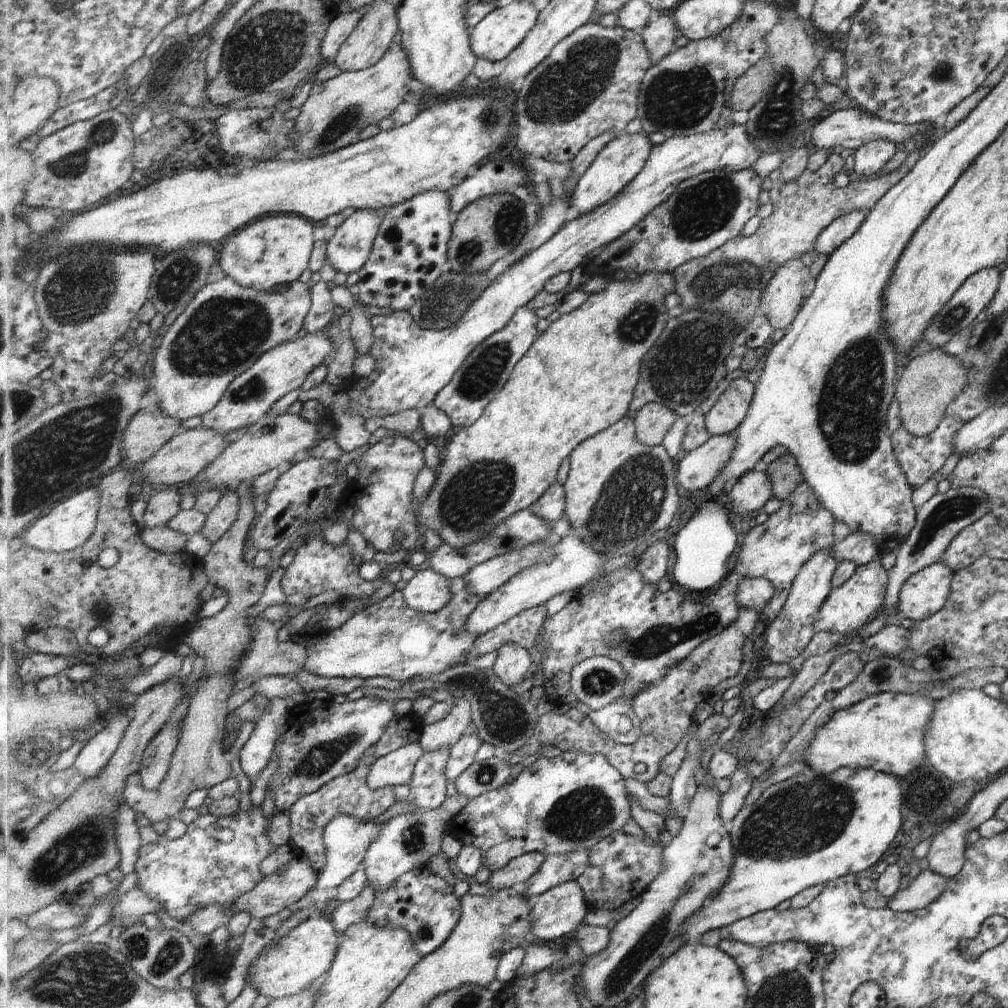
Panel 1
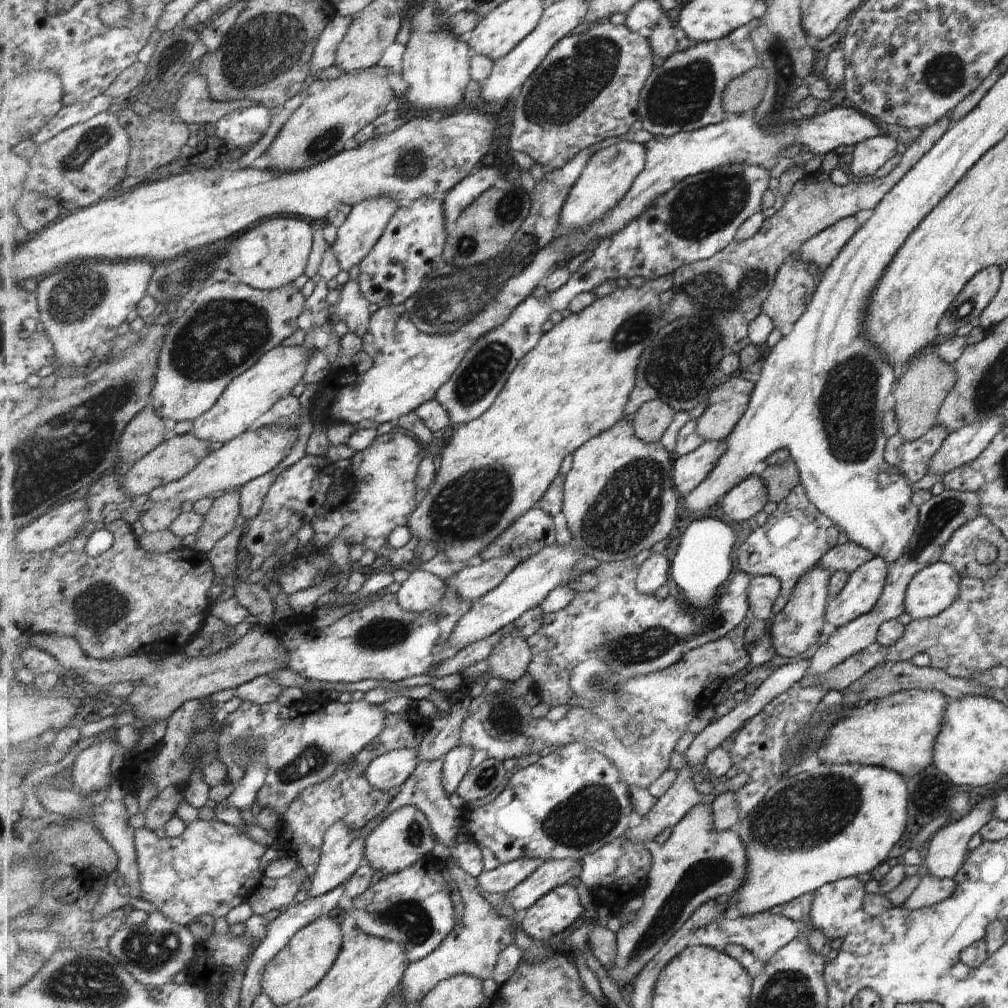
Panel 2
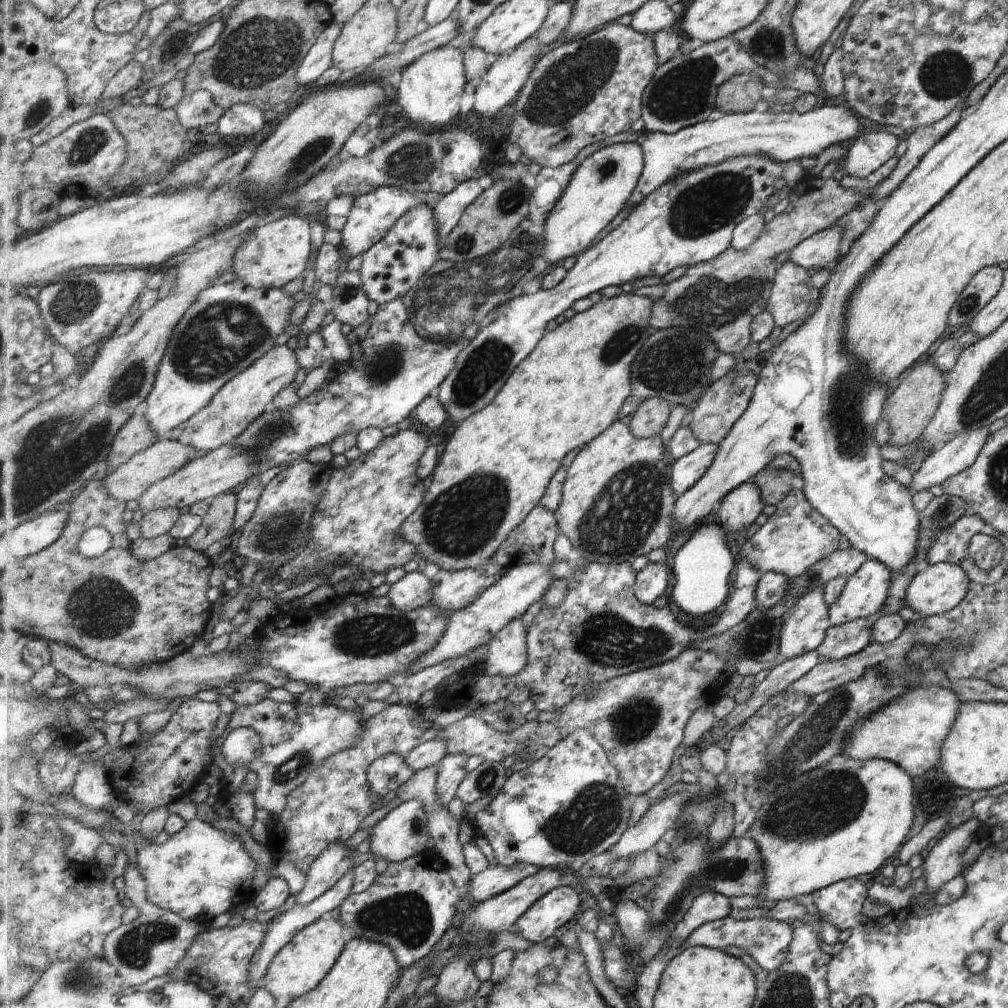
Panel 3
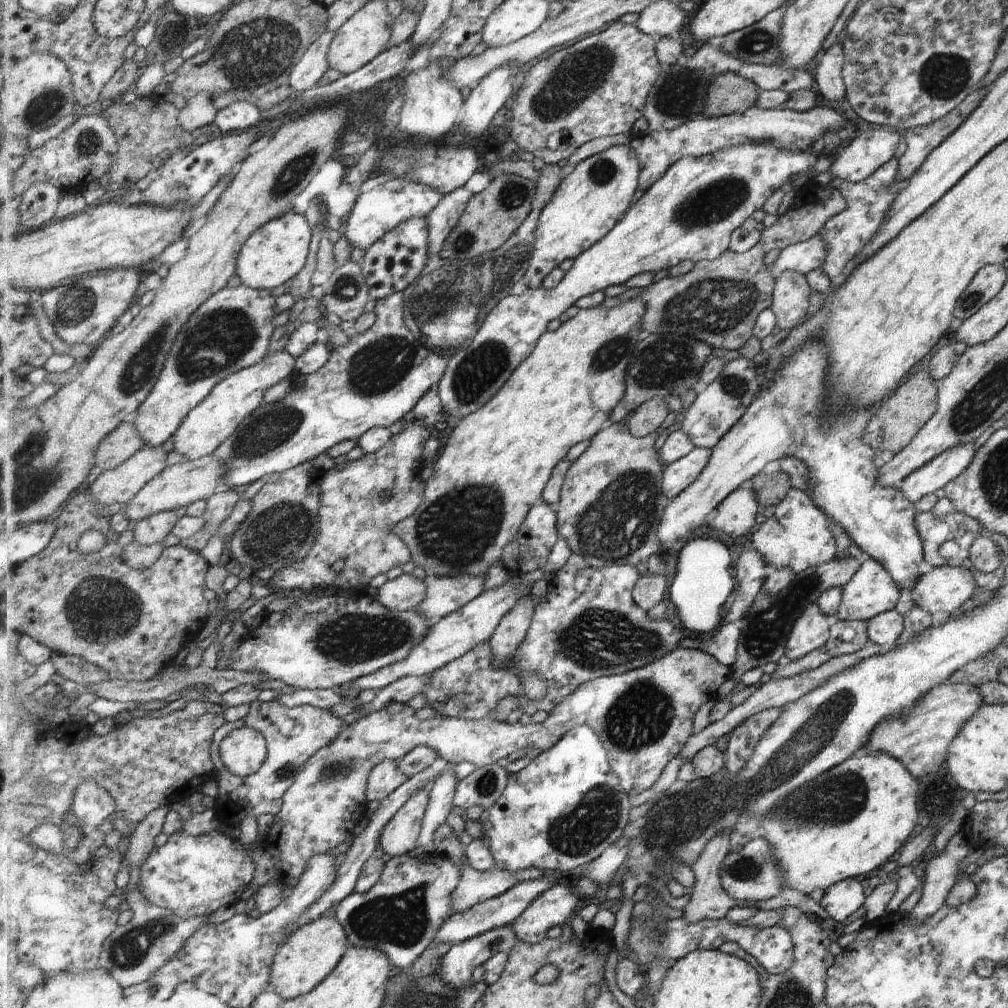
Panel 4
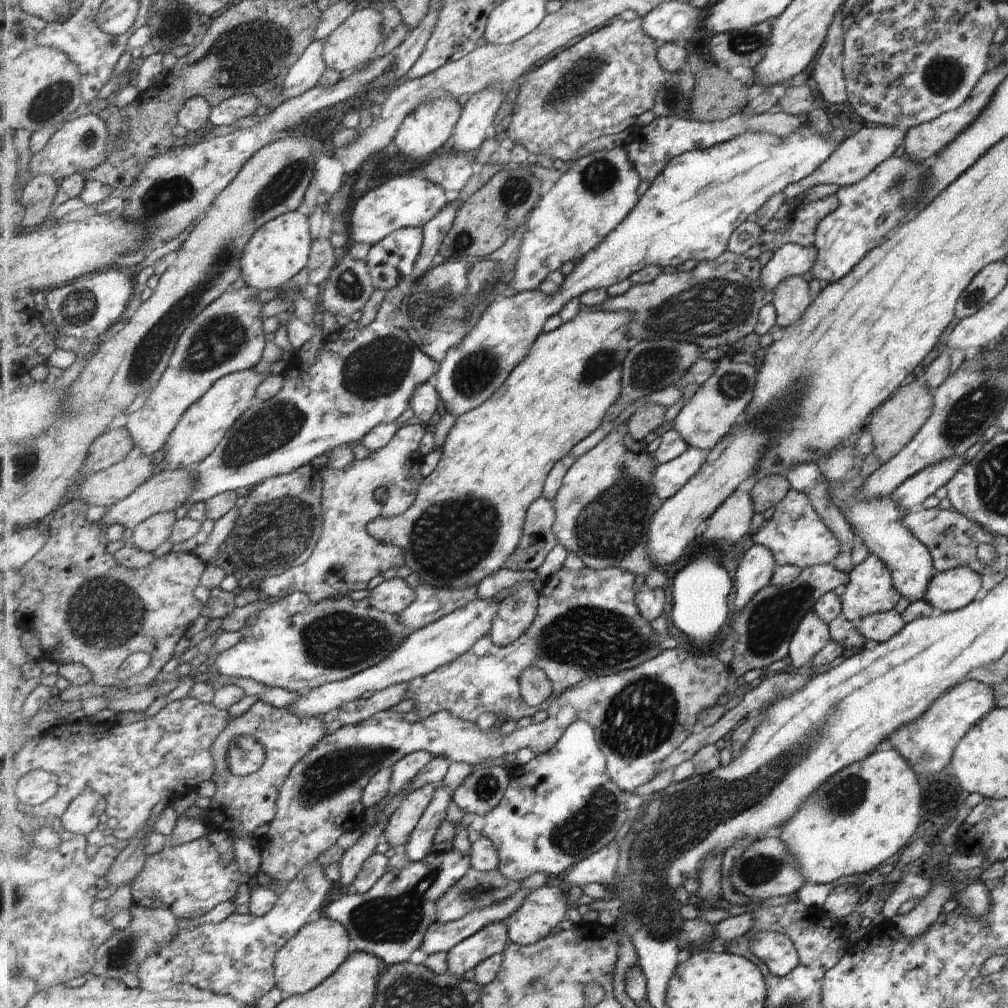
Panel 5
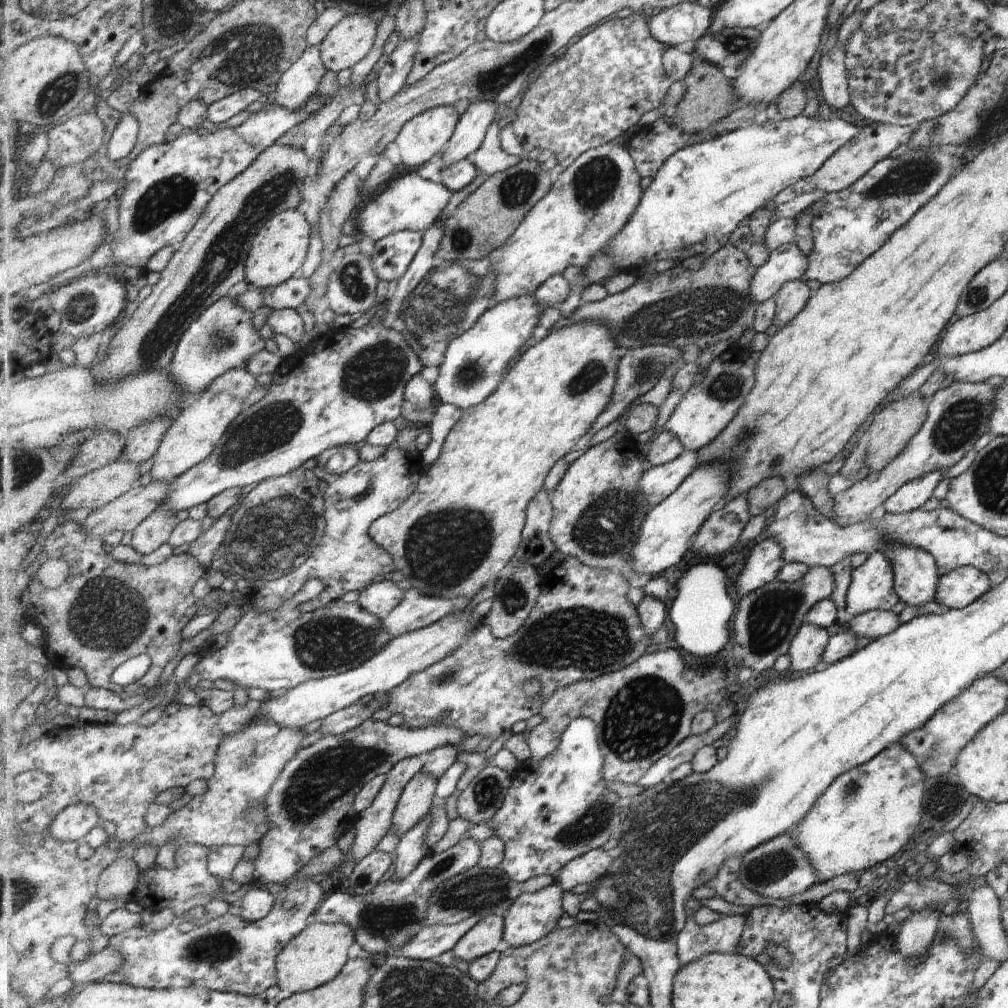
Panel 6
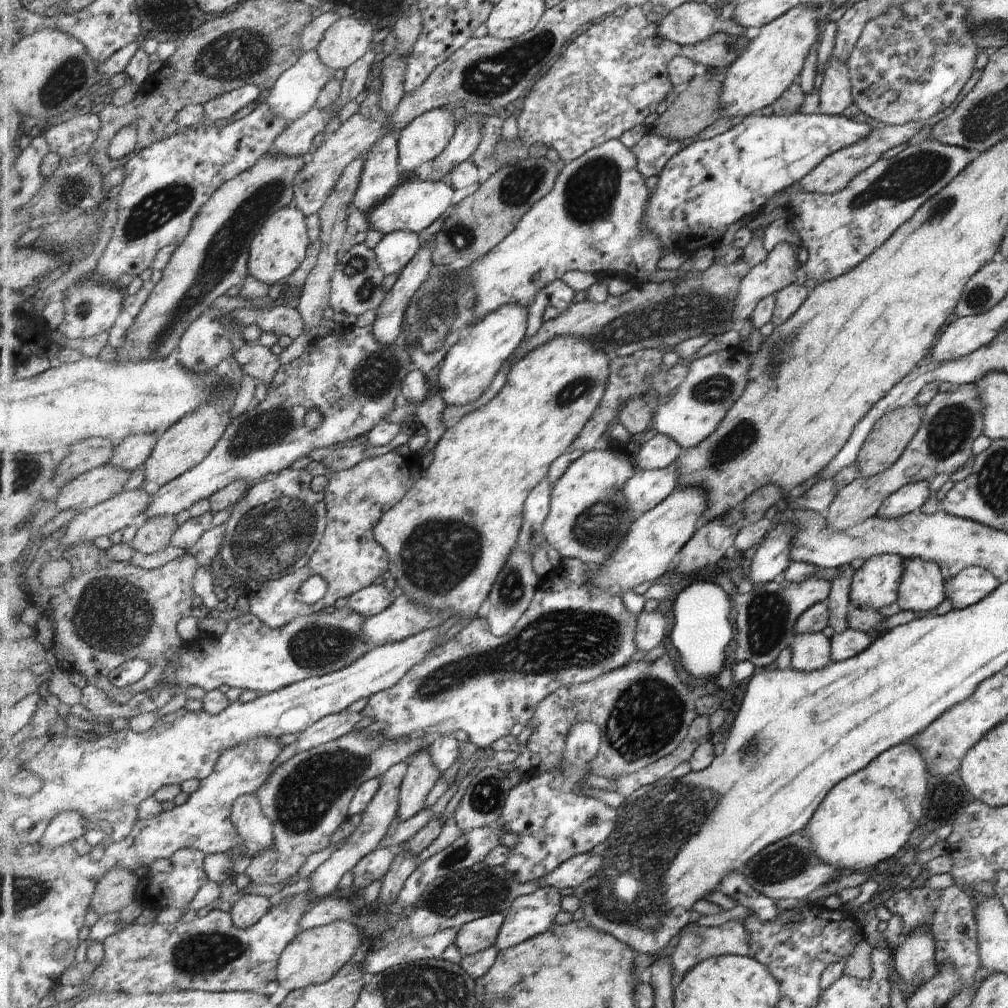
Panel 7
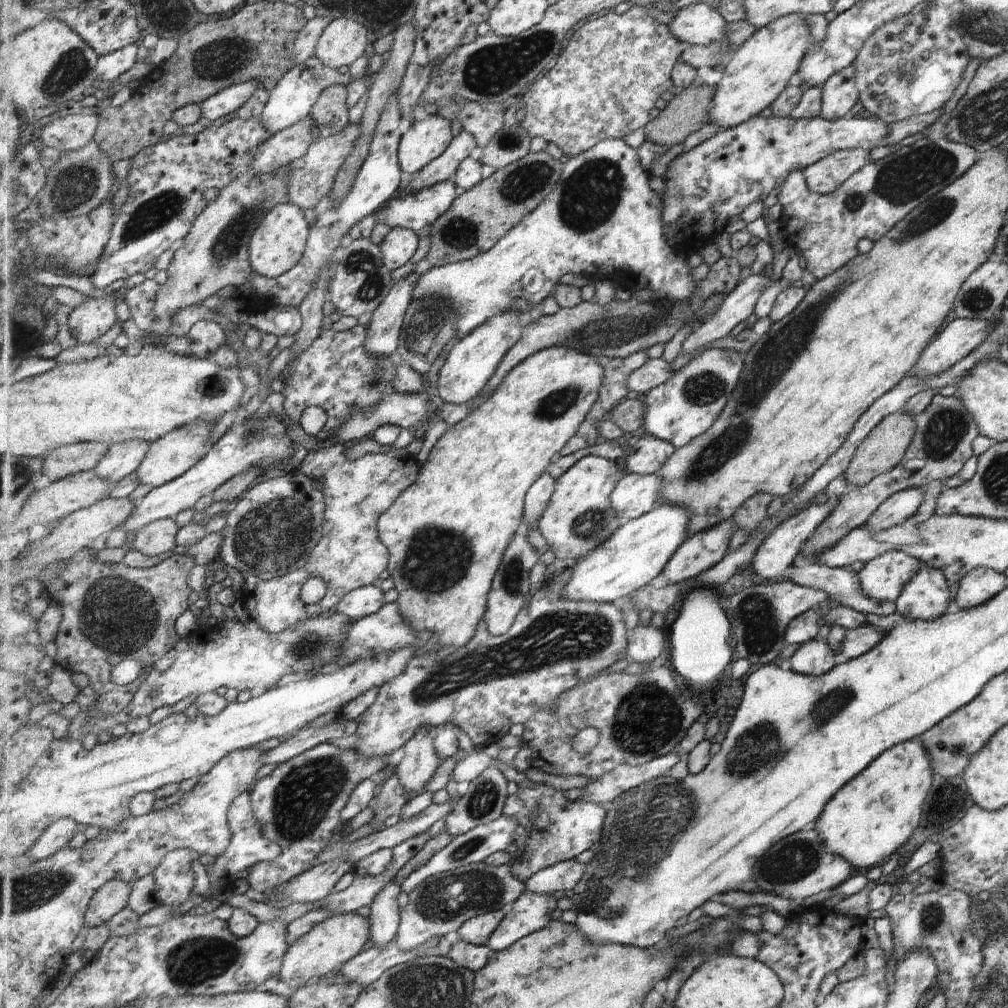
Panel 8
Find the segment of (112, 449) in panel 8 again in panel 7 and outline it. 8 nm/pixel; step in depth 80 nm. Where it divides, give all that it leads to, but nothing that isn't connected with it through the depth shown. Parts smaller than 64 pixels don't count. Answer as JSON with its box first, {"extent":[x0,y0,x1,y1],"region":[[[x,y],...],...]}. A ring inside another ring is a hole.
{"extent":[109,433,158,471],"region":[[[151,433],[131,435],[116,445],[116,450],[109,465],[131,471],[145,464],[156,448],[158,436]]]}

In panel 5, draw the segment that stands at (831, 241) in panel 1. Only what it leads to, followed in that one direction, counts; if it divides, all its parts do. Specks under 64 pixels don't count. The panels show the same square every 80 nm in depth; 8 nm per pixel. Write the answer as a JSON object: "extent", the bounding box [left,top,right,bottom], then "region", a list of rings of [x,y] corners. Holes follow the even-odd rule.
{"extent":[762,243,816,291],"region":[[[795,243],[784,244],[775,250],[775,256],[763,267],[762,285],[773,291],[793,275],[801,277],[813,266],[816,250],[813,244],[801,246]]]}

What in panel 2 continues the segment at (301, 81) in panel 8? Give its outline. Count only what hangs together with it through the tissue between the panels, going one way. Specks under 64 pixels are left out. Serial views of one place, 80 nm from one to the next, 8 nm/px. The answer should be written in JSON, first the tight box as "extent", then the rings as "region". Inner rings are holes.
{"extent":[312,15,353,72],"region":[[[337,15],[324,30],[312,58],[312,72],[323,72],[336,65],[337,51],[353,24],[353,17]]]}

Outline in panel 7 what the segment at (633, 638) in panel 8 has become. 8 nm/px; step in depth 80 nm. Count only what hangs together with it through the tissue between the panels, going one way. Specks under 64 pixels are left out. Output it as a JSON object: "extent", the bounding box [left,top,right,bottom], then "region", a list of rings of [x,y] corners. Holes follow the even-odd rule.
{"extent":[636,610,667,652],"region":[[[659,610],[652,612],[642,611],[638,615],[638,629],[636,634],[636,643],[639,652],[653,650],[665,640],[665,630],[667,630],[667,620],[664,614]]]}

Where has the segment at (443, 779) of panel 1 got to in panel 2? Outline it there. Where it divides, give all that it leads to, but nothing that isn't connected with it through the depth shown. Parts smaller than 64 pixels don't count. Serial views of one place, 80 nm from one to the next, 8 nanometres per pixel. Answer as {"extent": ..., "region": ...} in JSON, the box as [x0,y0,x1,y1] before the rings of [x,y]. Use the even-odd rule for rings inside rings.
{"extent":[386,757,464,845],"region":[[[444,757],[434,761],[421,761],[416,768],[416,771],[413,773],[413,776],[409,778],[406,783],[403,783],[400,792],[395,796],[391,801],[391,804],[388,805],[388,810],[386,812],[394,812],[400,807],[412,807],[415,805],[417,808],[420,808],[425,816],[429,819],[432,829],[436,832],[436,837],[440,842],[445,845],[451,845],[451,842],[455,840],[457,832],[461,824],[464,824],[463,812],[461,808],[456,808],[451,804],[449,800],[449,794],[444,789],[443,786],[443,771],[444,771]]]}

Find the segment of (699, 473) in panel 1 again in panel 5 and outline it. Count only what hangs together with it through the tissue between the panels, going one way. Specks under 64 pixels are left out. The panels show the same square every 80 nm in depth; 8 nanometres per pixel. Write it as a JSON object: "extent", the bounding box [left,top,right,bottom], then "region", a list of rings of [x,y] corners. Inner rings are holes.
{"extent":[654,447,706,502],"region":[[[690,447],[679,458],[655,468],[654,485],[663,502],[675,496],[704,467],[706,456],[703,449]]]}

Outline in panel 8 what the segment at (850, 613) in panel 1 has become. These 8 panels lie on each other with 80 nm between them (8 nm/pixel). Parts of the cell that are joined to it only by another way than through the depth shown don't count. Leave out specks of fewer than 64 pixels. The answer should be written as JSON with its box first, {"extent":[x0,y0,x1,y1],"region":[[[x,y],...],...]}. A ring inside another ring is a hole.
{"extent":[856,551,923,603],"region":[[[887,551],[864,563],[856,572],[859,588],[868,599],[893,603],[901,587],[923,564],[901,551]]]}

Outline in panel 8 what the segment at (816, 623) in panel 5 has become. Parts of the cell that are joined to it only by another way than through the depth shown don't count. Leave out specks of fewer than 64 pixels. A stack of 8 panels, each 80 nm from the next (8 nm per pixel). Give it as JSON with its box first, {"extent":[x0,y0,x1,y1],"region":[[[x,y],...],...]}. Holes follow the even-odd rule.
{"extent":[790,638,837,676],"region":[[[820,638],[801,643],[790,658],[791,670],[813,676],[827,672],[837,661],[830,646]]]}

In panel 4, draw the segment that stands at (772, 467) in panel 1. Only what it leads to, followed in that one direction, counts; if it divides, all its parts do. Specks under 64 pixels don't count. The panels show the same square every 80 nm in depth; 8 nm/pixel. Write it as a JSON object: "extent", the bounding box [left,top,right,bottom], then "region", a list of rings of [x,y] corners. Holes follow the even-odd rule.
{"extent":[752,470,792,508],"region":[[[783,470],[777,473],[759,473],[752,478],[752,482],[761,508],[778,507],[792,489],[792,478]]]}

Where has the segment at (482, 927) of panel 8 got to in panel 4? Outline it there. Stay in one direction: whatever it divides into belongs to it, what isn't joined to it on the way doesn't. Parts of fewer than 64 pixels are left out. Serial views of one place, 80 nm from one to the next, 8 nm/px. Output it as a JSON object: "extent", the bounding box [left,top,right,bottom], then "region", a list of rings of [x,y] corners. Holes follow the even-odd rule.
{"extent":[439,927,519,990],"region":[[[501,927],[453,945],[442,957],[439,976],[456,990],[472,987],[475,984],[473,982],[475,968],[484,965],[497,953],[509,954],[518,942],[519,940],[512,927]]]}

